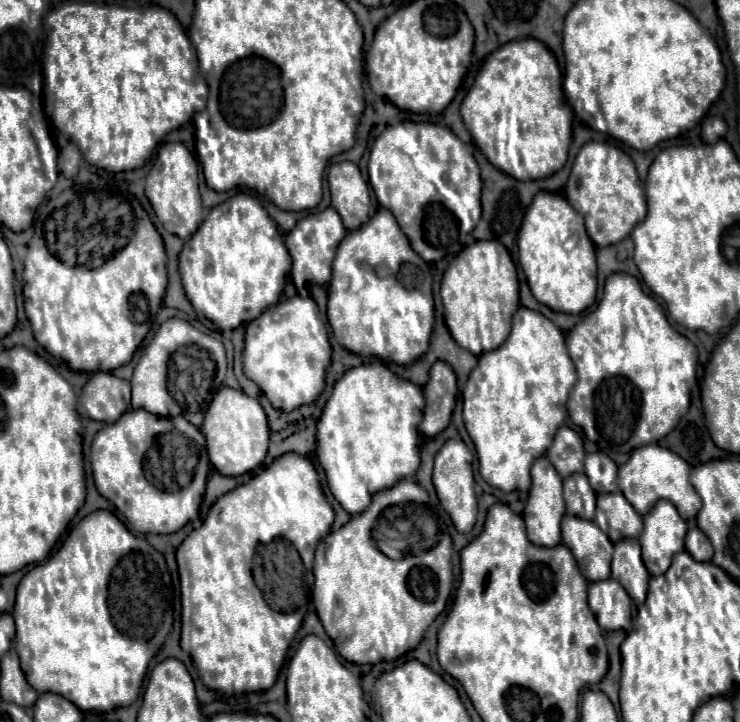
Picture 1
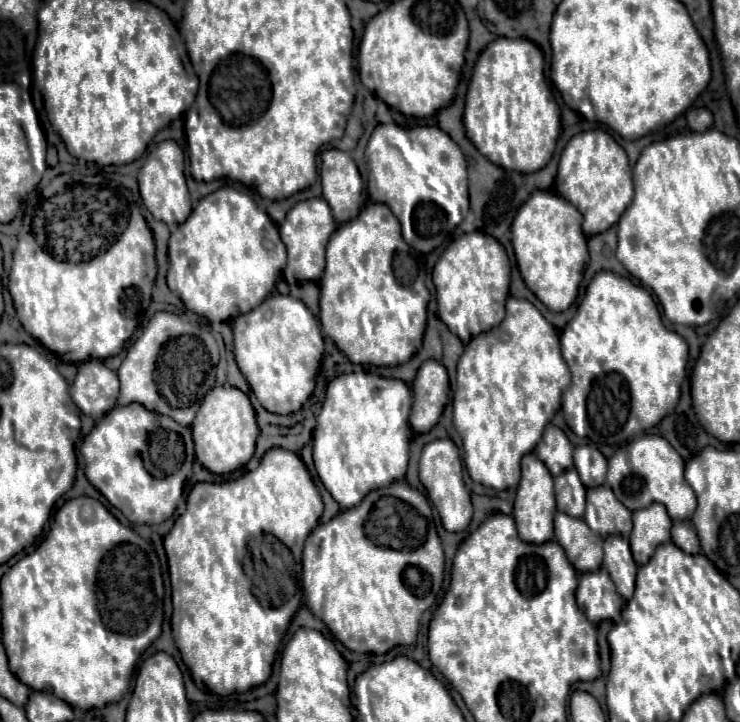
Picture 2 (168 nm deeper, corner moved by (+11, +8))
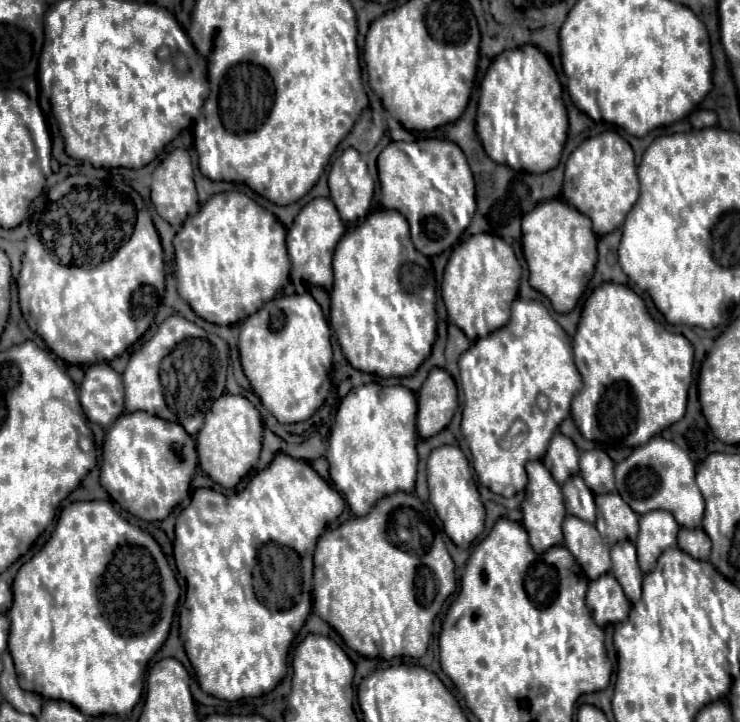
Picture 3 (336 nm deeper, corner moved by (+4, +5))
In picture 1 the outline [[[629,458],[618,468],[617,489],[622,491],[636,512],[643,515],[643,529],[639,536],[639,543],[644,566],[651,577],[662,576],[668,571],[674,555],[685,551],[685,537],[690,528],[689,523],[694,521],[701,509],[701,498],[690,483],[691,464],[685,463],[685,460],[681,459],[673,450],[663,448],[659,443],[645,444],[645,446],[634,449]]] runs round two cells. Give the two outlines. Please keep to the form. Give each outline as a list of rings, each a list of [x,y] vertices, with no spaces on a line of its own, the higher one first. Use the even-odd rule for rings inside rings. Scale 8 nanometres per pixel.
[[[659,443],[639,446],[630,453],[630,459],[617,471],[617,489],[641,515],[648,514],[660,500],[672,501],[680,516],[688,523],[694,521],[701,509],[701,498],[690,483],[691,464],[685,463],[676,452],[663,448]]]
[[[657,501],[652,510],[643,515],[643,529],[639,536],[639,543],[641,558],[651,577],[664,575],[668,571],[674,555],[685,551],[685,537],[689,528],[690,524],[684,520],[683,516],[680,516],[672,501]]]

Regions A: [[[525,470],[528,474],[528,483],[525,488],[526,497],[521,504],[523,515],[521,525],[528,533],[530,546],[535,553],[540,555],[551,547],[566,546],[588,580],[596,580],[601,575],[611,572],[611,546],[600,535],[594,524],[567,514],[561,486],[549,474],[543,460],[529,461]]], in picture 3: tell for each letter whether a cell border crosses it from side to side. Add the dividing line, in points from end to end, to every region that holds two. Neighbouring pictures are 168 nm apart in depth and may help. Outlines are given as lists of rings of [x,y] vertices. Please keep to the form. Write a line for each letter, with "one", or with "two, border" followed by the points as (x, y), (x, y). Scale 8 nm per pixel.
A: two, border (567, 514), (561, 525), (565, 545)

